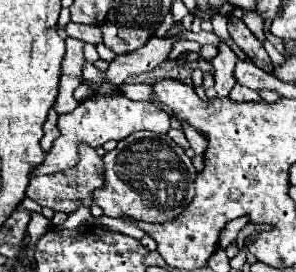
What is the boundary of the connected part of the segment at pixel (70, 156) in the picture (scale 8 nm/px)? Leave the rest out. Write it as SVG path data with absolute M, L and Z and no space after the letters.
M116 93L112 97L90 97L82 101L74 111L58 115L58 129L60 137L56 139L56 143L52 143L52 149L46 153L44 161L32 169L32 177L50 175L74 167L78 159L78 143L88 143L90 147L98 147L110 139L120 141L140 129L166 133L170 129L170 117L164 111L156 111L156 107L152 107L150 103L136 103L124 97L122 93Z

